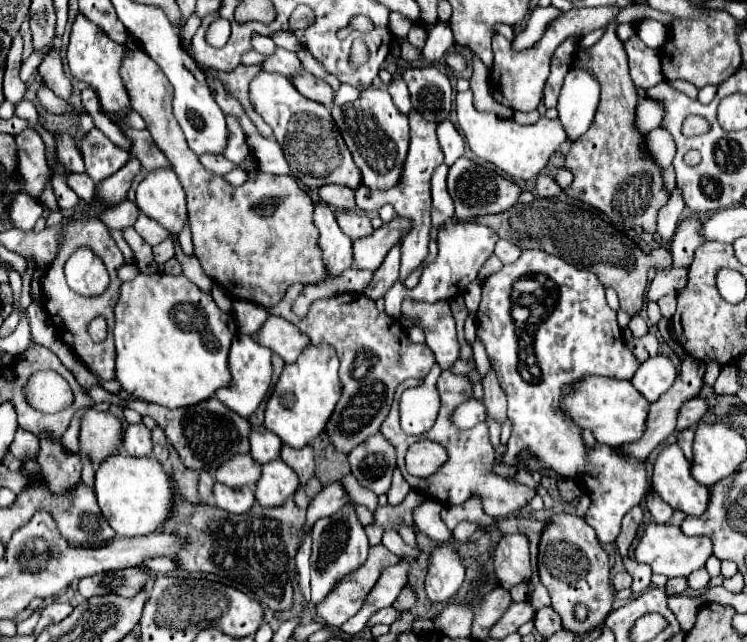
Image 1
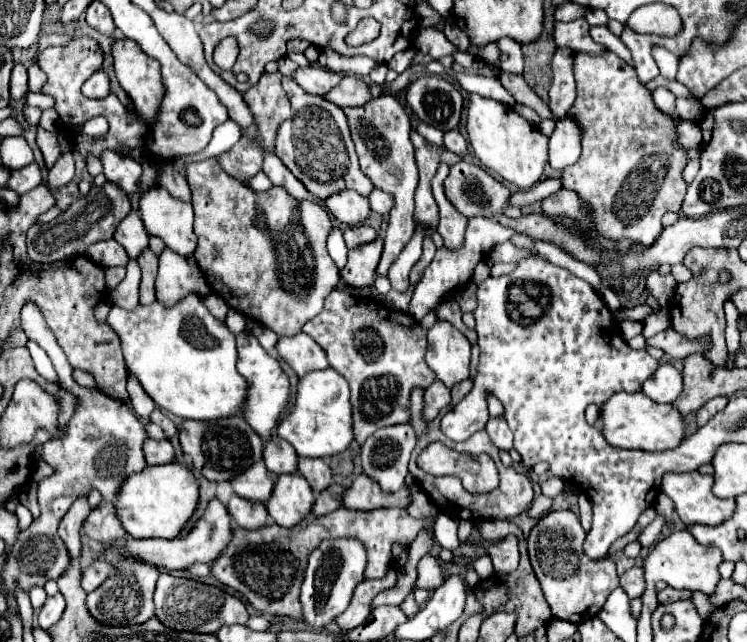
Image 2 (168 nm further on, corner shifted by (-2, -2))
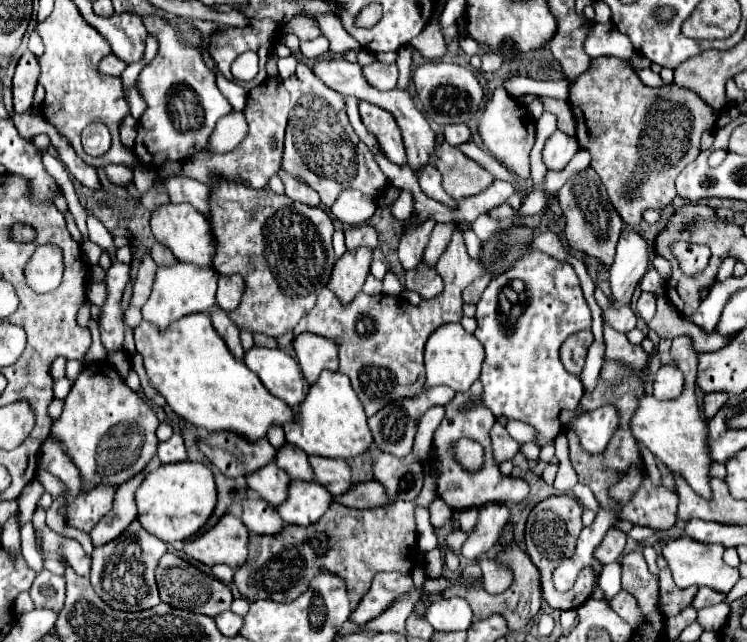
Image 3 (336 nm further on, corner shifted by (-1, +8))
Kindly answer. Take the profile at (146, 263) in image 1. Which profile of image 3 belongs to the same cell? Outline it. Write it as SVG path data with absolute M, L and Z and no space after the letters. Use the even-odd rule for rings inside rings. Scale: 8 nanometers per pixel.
M146 255L140 263L140 269L138 269L138 275L136 275L136 281L132 287L132 297L130 297L132 307L142 307L144 301L150 297L156 269L158 269L158 265L152 261L150 255Z

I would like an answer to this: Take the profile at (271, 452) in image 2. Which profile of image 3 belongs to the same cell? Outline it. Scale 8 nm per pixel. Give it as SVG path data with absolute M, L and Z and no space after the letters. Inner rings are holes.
M286 443L282 449L278 449L278 455L276 455L276 463L286 469L286 473L292 477L292 479L300 479L300 481L314 481L314 471L310 469L310 463L308 463L308 455L302 453L302 449Z

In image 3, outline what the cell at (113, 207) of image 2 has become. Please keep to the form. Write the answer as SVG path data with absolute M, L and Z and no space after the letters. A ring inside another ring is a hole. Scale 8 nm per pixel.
M18 223L18 225L12 225L11 235L13 240L18 243L29 243L35 240L36 231L26 223Z

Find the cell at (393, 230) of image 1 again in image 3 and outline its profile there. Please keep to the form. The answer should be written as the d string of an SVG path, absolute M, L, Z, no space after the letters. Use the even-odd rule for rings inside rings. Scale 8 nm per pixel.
M360 247L358 251L346 251L342 259L336 261L326 287L342 301L342 305L350 305L350 301L354 301L354 297L362 291L370 261L372 249L366 247Z

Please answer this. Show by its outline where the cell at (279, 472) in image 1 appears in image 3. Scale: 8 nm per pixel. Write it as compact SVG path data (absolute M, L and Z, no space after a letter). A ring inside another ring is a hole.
M292 481L288 499L278 505L278 513L288 525L306 527L310 523L316 523L326 513L332 501L334 497L316 481Z

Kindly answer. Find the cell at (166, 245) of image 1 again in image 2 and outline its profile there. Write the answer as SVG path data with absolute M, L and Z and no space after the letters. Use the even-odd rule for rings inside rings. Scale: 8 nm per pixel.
M169 247L159 255L159 275L157 275L157 301L165 305L175 305L189 293L197 293L205 297L211 287L207 285L203 273L187 265L183 255L175 255Z

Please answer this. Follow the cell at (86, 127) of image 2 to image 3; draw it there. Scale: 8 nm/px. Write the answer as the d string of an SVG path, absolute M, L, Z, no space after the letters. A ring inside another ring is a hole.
M92 123L82 131L82 145L84 151L92 157L104 155L111 146L111 135L102 123Z

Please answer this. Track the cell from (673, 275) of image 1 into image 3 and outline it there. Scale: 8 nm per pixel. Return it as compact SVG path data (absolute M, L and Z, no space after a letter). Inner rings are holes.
M642 293L636 307L638 307L638 317L642 317L648 323L654 317L654 313L656 313L656 299L654 299L654 295Z

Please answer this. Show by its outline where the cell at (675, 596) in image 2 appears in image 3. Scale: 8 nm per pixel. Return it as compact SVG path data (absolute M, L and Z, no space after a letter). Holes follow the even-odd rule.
M666 567L660 569L658 577L660 577L660 607L662 607L662 613L666 617L674 617L692 603L698 587L692 585L692 587L686 587L686 589L678 589L674 585L674 579L670 577L670 569L666 569Z

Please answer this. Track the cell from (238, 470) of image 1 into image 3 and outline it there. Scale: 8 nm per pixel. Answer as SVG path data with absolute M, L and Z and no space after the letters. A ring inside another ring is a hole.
M276 461L268 463L266 467L250 473L246 477L246 483L252 491L256 491L264 501L268 501L270 505L278 507L282 501L286 501L288 497L288 485L290 485L290 477L286 475L284 469L280 469L276 465Z

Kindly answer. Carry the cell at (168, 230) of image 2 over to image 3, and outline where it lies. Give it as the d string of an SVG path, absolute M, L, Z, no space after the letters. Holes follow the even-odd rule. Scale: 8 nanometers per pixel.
M174 203L162 205L152 213L150 227L152 227L152 233L154 233L156 241L170 247L170 251L174 253L174 257L178 261L192 263L192 265L206 267L206 269L212 267L214 249L216 249L212 229L210 229L208 219L204 215L200 215L194 207L190 207L190 205L174 205Z

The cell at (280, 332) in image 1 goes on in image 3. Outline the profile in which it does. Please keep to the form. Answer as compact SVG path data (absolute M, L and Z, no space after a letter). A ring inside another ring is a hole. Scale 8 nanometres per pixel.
M302 333L294 339L294 351L298 355L304 379L310 385L314 385L314 381L320 377L324 369L338 371L338 347L332 339Z

